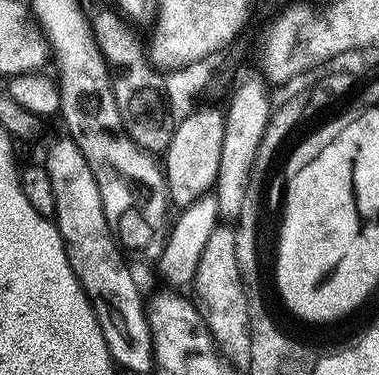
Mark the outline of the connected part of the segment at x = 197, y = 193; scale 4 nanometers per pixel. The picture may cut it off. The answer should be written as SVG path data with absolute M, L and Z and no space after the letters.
M194 109L187 117L176 123L168 146L163 151L163 173L170 203L184 208L206 197L217 185L219 152L223 152L224 113L215 110Z

